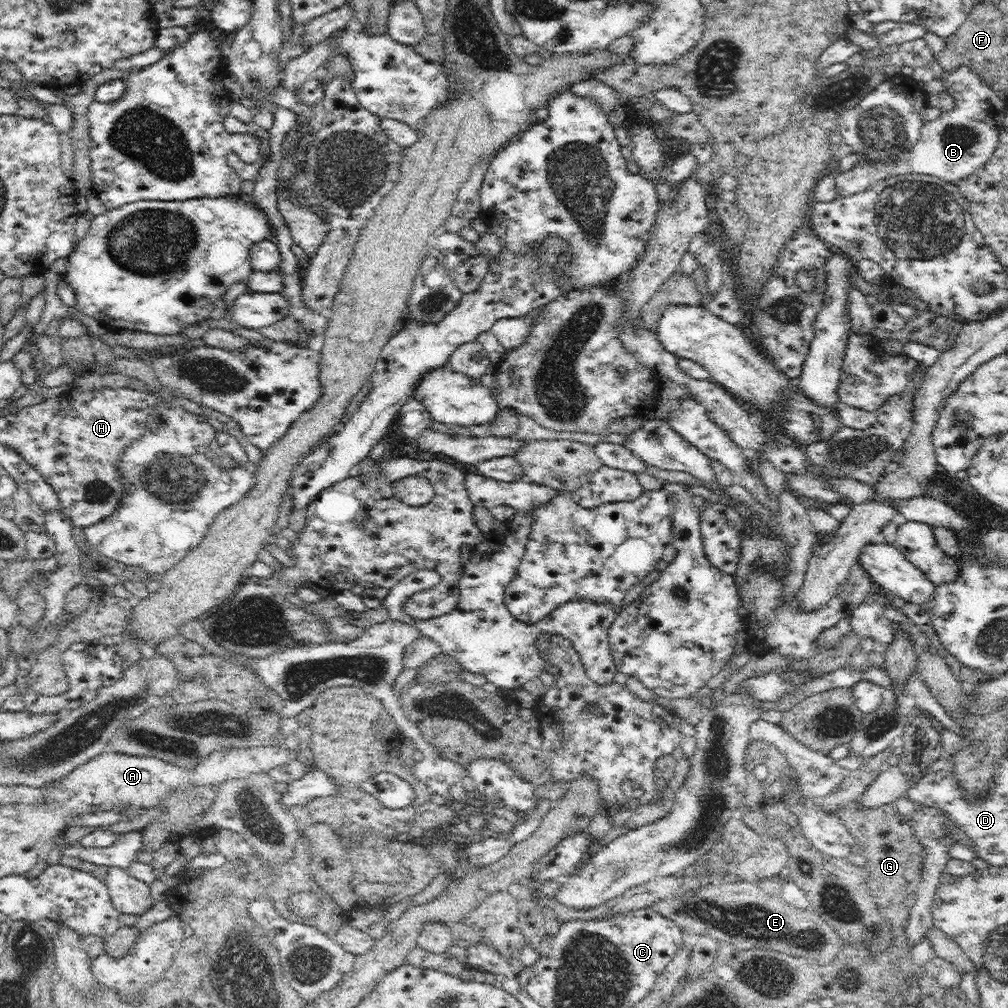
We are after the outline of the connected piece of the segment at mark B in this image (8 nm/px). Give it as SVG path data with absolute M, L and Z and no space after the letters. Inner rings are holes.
M966 63L952 71L943 71L939 78L947 84L947 92L954 98L956 107L952 108L951 111L942 112L937 119L926 122L921 128L919 141L909 151L900 150L892 161L859 162L850 171L834 173L836 191L838 191L839 196L853 196L866 191L880 181L890 178L892 174L896 176L924 174L934 176L948 183L957 184L960 180L966 179L987 164L998 146L1000 131L1003 127L1002 120L1006 116L1004 113L1005 102Z

